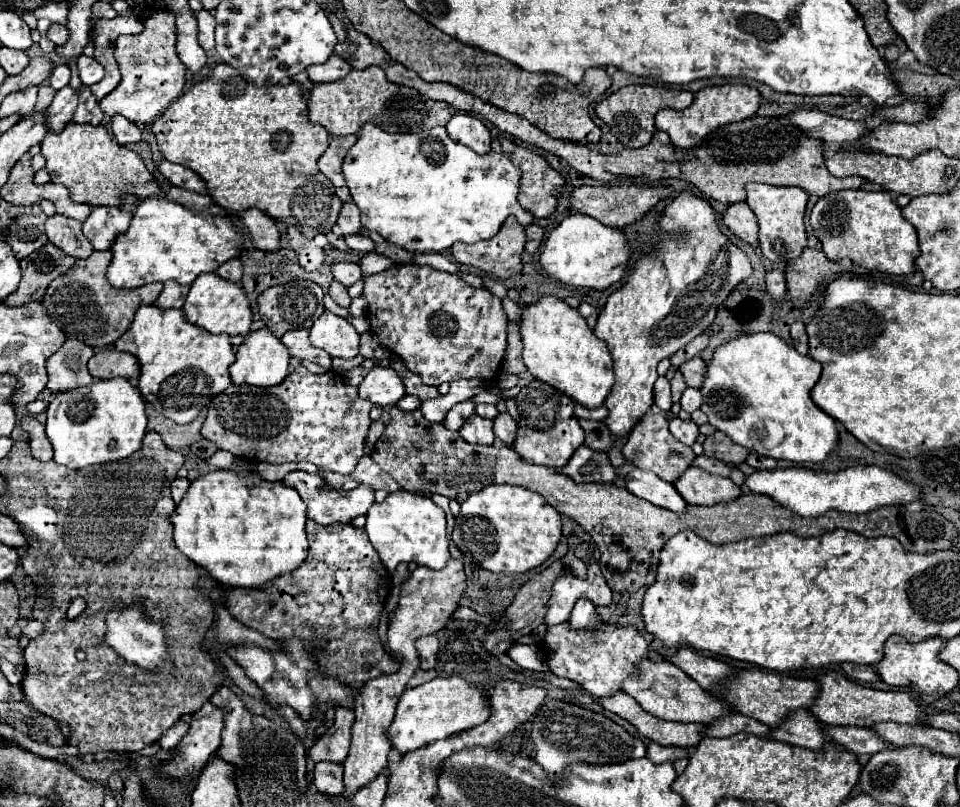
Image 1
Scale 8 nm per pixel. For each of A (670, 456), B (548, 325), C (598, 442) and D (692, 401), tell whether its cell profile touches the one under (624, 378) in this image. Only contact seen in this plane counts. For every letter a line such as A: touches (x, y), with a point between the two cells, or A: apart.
A: touches (637, 422)
B: touches (611, 361)
C: touches (606, 425)
D: apart

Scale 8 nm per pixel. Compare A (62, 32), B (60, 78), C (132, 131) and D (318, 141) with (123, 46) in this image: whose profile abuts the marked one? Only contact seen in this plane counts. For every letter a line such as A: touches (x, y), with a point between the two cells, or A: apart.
A: apart
B: apart
C: touches (125, 117)
D: touches (172, 102)

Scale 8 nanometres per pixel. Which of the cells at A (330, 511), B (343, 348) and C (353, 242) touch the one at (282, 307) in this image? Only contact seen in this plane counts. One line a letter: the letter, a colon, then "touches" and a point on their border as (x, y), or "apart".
A: apart
B: touches (316, 319)
C: apart

